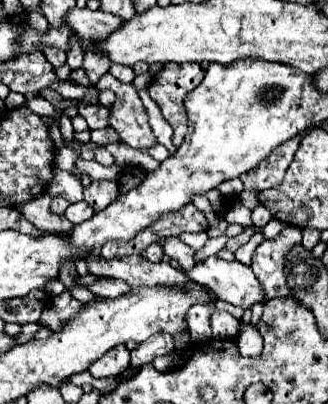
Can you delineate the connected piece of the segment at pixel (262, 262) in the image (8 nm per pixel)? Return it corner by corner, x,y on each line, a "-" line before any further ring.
286,225
286,229
276,239
262,241
262,245
254,251
250,267
254,269
254,275
260,281
266,299
292,295
286,285
284,263
286,263
286,255
296,243
302,243
302,229
294,225

